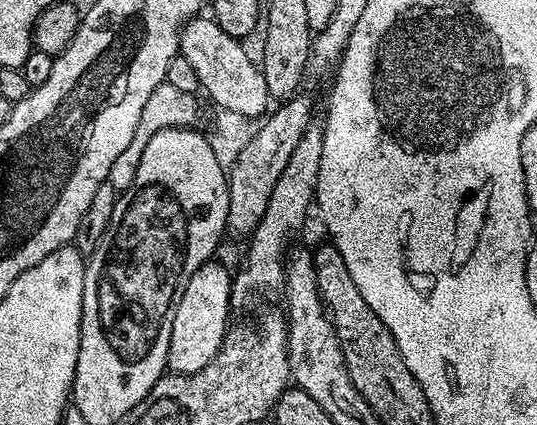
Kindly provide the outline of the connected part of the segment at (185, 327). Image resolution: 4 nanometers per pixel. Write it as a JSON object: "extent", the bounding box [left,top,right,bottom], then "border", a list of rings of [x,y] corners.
{"extent":[166,261,231,375],"border":[[[211,261],[200,265],[188,285],[184,285],[184,293],[180,293],[180,305],[176,305],[176,317],[172,317],[172,337],[168,341],[168,357],[166,366],[175,375],[191,375],[204,365],[208,365],[226,340],[230,314],[231,268],[226,268],[219,261]]]}

